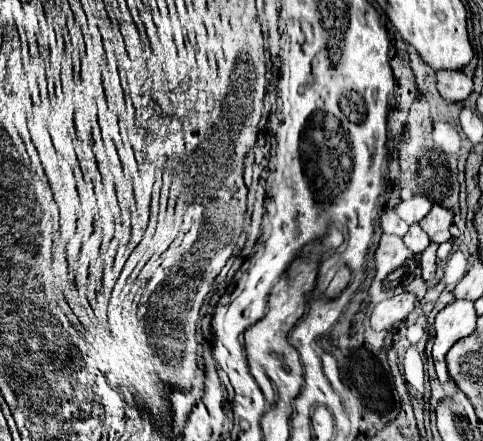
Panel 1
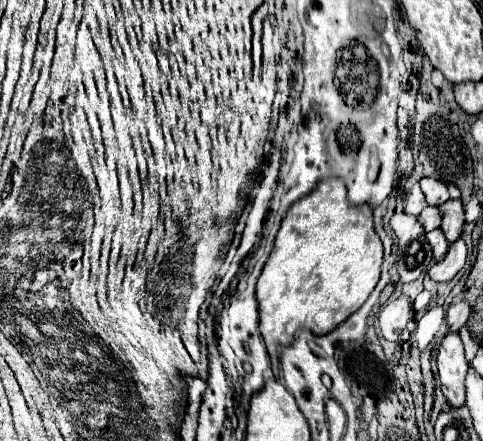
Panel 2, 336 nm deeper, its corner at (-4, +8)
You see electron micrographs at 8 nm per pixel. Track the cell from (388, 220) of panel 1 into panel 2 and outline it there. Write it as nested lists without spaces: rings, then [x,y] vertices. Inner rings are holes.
[[[415,184],[415,186],[411,188],[411,192],[409,192],[407,200],[405,200],[405,212],[407,212],[407,214],[417,216],[417,214],[421,214],[421,210],[423,210],[425,206],[427,206],[425,196],[423,196],[423,192],[421,192],[419,184]]]

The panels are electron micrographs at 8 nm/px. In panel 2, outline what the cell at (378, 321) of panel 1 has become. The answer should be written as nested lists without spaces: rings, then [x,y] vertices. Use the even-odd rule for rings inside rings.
[[[399,296],[397,300],[391,300],[381,310],[381,316],[379,316],[379,326],[381,326],[383,336],[395,344],[407,342],[409,334],[411,334],[407,324],[413,320],[413,316],[415,316],[415,312],[413,312],[413,306],[407,296]]]

